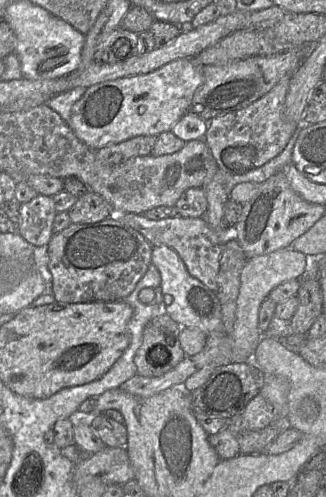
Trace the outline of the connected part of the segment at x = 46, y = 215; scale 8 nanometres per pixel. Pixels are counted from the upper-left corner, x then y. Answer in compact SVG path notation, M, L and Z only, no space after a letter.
M38 194L20 206L21 224L18 233L35 247L46 247L54 235L53 222L57 211L52 196Z

